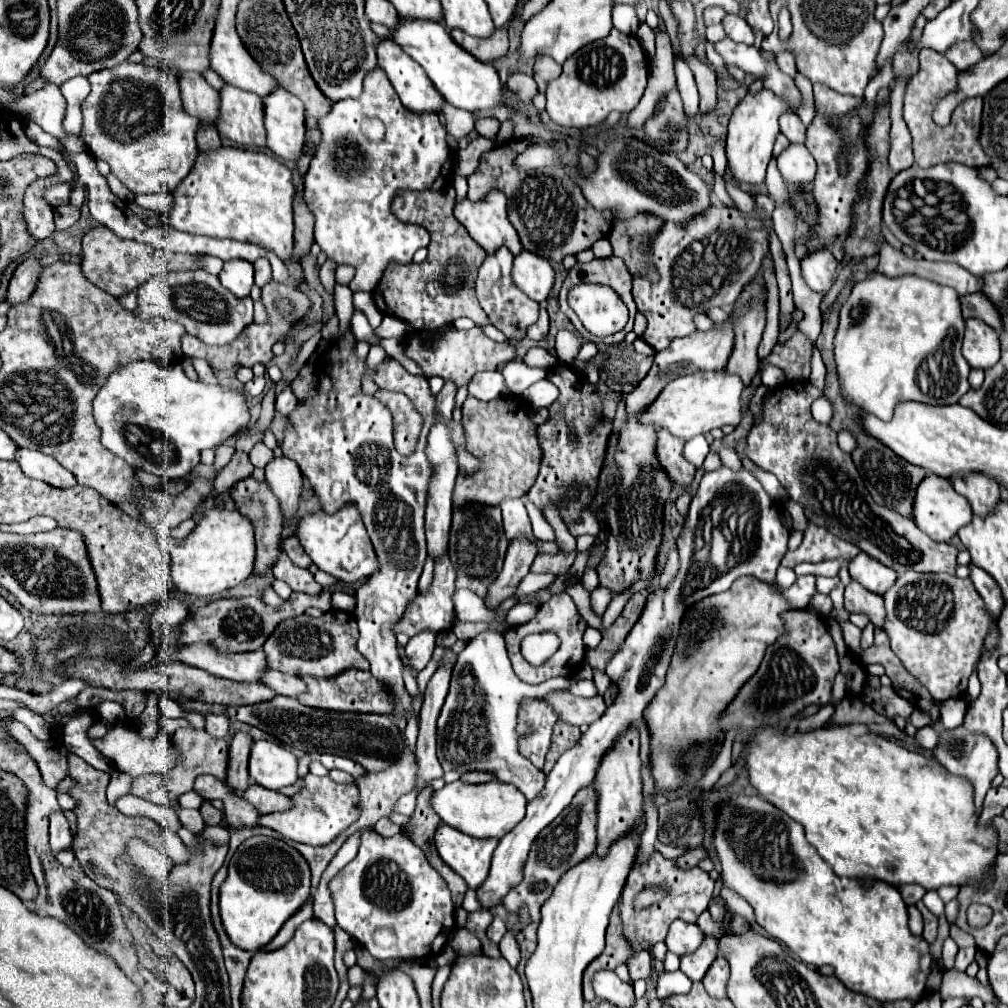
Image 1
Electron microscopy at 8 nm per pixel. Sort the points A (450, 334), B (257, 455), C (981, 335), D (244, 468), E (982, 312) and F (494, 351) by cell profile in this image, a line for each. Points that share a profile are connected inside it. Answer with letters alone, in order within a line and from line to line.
A F
B
C
D
E

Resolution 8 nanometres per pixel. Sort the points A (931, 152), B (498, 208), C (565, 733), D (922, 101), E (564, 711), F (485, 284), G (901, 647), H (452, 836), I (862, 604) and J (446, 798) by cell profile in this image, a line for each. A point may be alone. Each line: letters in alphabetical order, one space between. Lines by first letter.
A D
B
C
E
F
G
H
I
J

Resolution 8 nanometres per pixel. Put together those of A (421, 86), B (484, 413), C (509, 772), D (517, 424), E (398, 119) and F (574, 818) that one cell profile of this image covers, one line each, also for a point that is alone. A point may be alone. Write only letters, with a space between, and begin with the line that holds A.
A
B D
C
E
F

